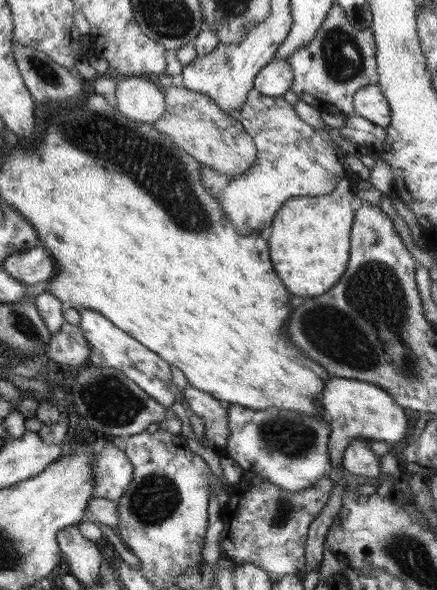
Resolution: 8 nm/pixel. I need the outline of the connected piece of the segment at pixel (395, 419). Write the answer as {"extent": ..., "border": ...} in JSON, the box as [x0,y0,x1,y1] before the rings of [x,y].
{"extent":[321,376,409,483],"border":[[[332,376],[321,392],[321,404],[324,407],[324,416],[330,424],[328,451],[332,471],[328,477],[335,483],[341,477],[339,468],[342,466],[344,450],[350,442],[359,439],[385,441],[393,448],[407,434],[409,420],[403,411],[404,408],[399,406],[388,392],[367,382]]]}

